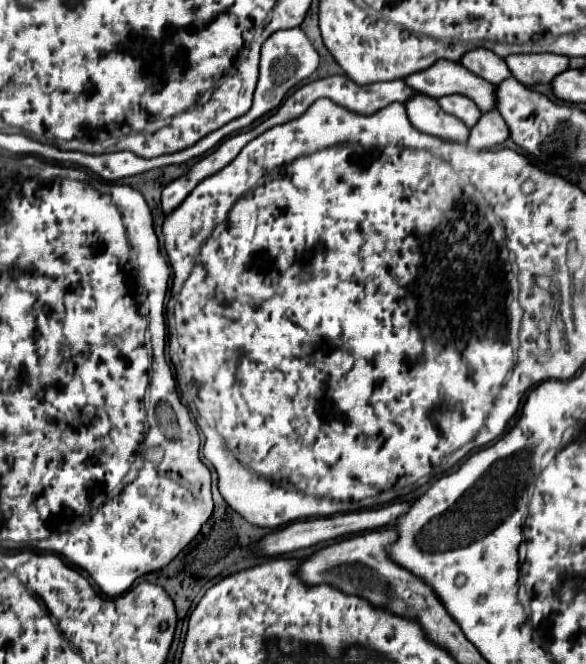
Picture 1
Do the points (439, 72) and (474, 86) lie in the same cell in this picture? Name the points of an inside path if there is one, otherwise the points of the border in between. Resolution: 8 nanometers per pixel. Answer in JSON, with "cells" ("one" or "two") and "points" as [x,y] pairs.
{"cells":"one","points":[[464,80]]}

